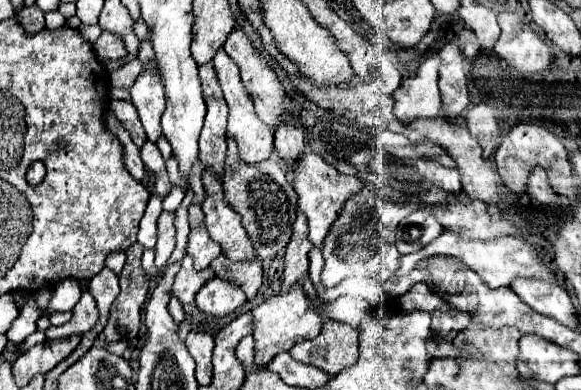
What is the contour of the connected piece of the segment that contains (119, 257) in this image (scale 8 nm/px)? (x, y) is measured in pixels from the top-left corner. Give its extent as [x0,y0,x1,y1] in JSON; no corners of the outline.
[106,251,126,275]

